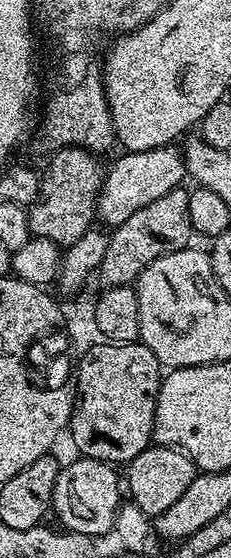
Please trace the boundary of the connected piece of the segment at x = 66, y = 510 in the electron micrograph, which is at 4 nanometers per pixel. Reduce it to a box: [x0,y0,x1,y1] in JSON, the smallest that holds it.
[52,459,123,535]

